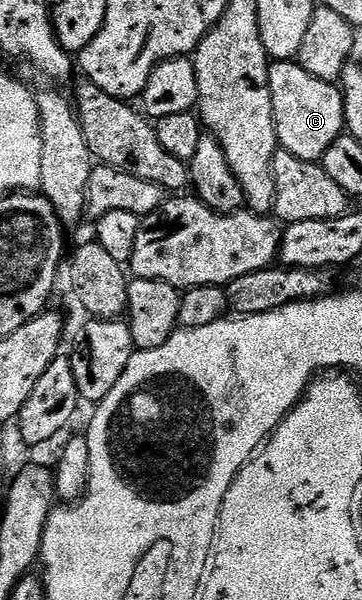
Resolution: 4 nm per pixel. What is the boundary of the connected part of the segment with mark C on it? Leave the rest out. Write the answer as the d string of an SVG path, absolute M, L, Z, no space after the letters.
M297 61L274 62L270 68L270 91L274 97L274 123L279 147L300 160L321 163L334 141L346 130L342 91L308 72Z

